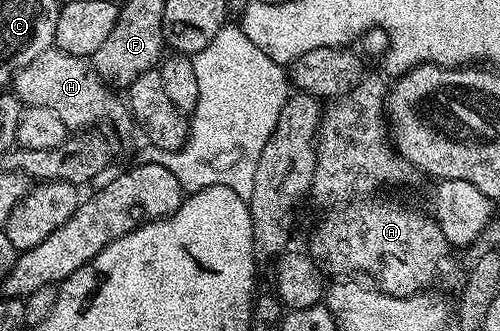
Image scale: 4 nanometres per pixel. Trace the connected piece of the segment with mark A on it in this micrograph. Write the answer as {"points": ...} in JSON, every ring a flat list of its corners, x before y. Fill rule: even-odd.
{"points":[[365,75,353,92,331,101,323,109,311,195,316,196,317,202,324,208,344,208,348,204,348,212,326,213,320,225,313,230,306,248,321,272,329,277,348,278,353,274,373,276,368,278,374,281,380,291,391,296,412,296,425,291,429,287,428,283,439,274,440,263,447,258,450,245,431,214,423,216,400,204,379,204,372,197,379,188,387,184,404,184,414,175,412,165,400,157,400,153,390,143,390,132,386,127,386,101,390,88,387,83,384,85,385,77,380,76]]}

